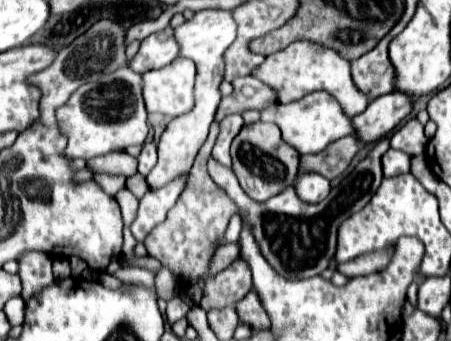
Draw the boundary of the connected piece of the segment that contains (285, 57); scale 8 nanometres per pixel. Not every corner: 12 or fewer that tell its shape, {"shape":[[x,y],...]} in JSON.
{"shape":[[290,43],[254,77],[280,103],[324,89],[350,117],[370,103],[350,61],[332,49]]}

